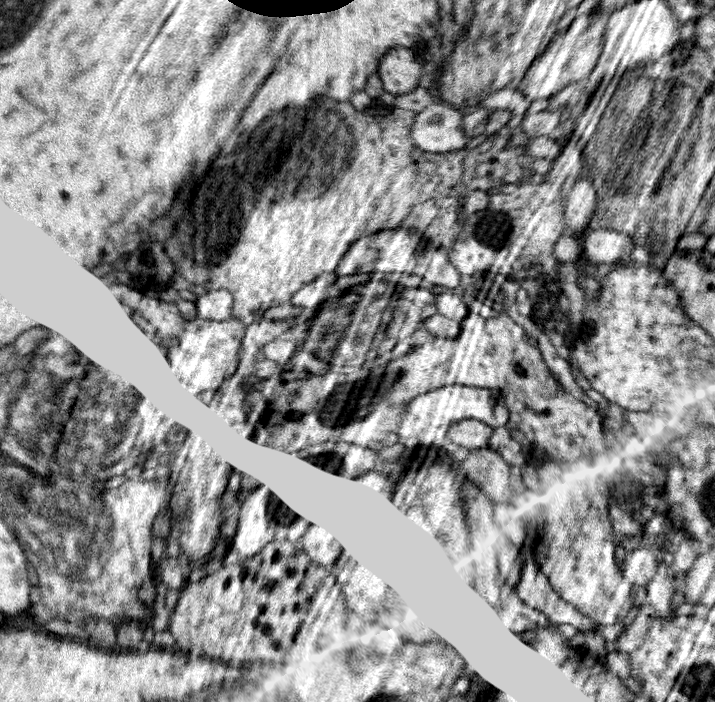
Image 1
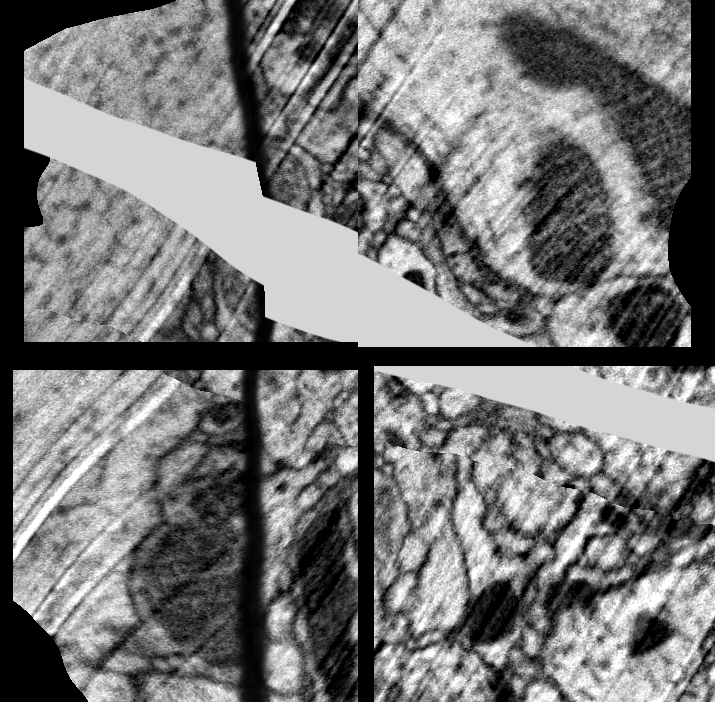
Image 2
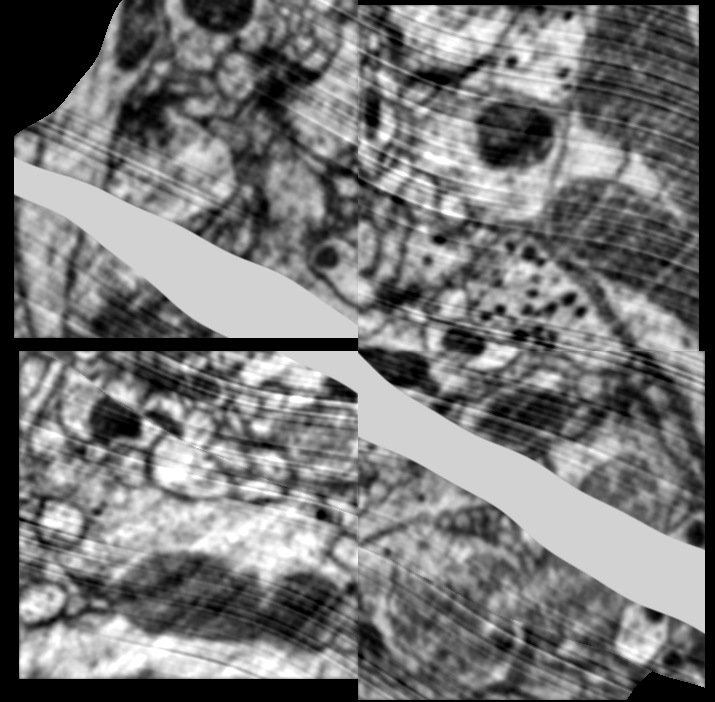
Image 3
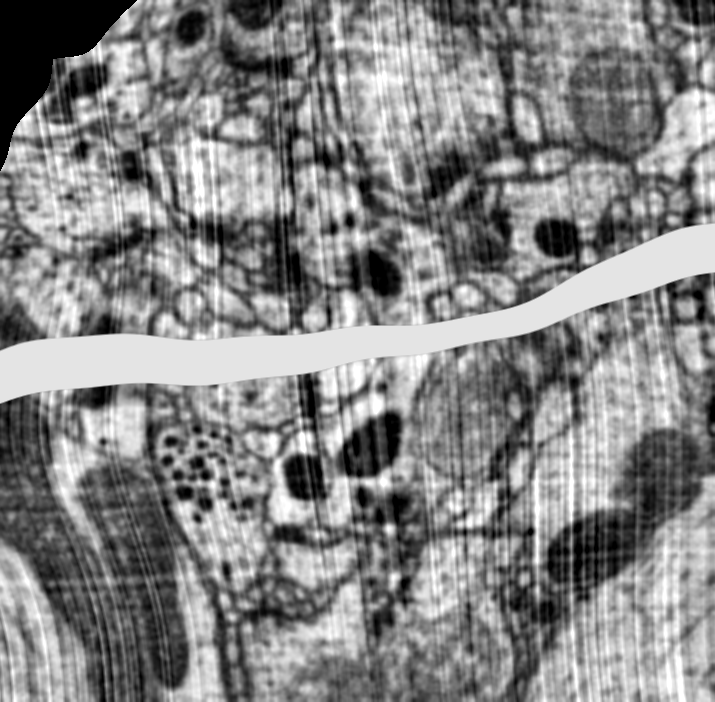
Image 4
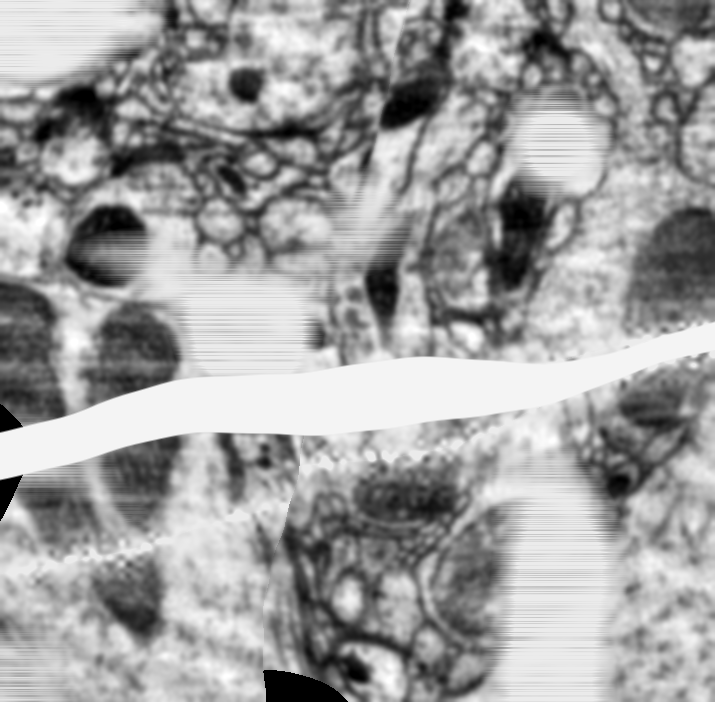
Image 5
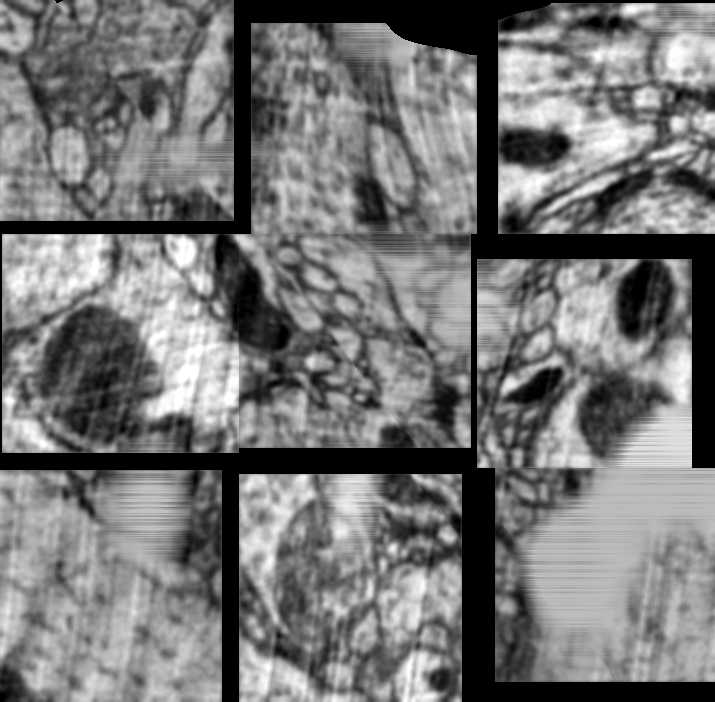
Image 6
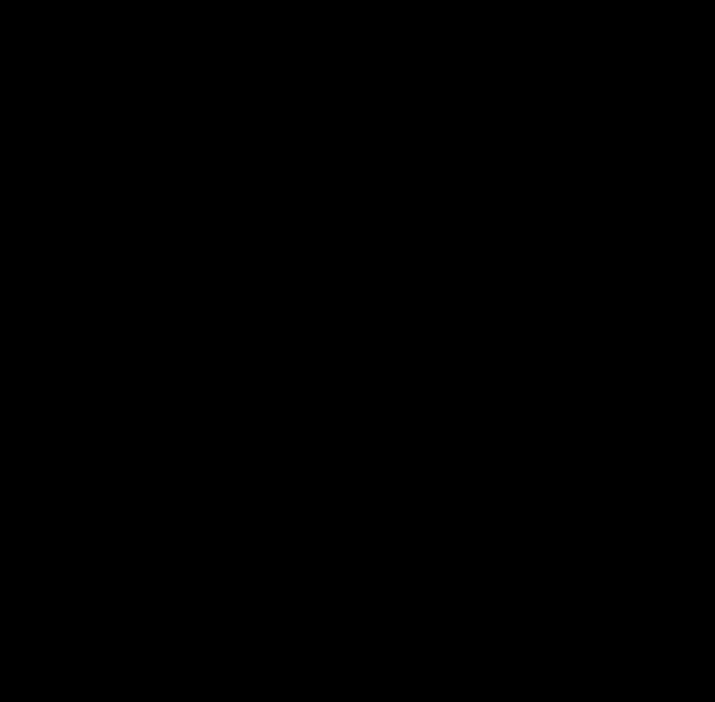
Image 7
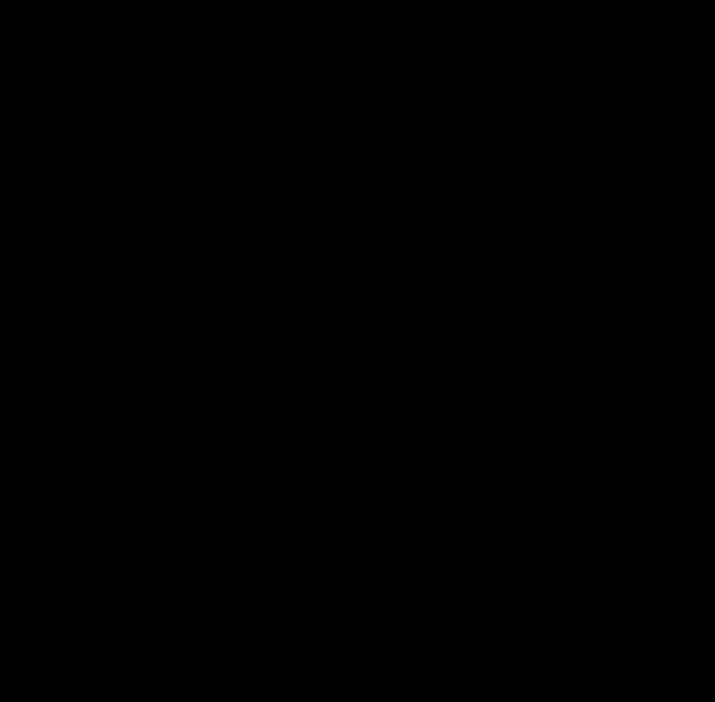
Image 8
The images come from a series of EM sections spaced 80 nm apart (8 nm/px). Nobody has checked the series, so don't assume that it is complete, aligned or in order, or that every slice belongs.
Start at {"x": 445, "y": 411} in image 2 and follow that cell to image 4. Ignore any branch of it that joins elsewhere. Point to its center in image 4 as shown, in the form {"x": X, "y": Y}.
{"x": 264, "y": 442}

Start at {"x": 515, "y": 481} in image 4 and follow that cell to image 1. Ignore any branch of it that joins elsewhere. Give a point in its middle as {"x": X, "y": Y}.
{"x": 321, "y": 289}

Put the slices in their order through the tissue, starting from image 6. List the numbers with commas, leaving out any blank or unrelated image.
6, 2, 5, 3, 1, 4

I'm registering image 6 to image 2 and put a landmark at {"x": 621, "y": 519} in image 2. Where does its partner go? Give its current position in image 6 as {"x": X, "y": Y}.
{"x": 532, "y": 281}

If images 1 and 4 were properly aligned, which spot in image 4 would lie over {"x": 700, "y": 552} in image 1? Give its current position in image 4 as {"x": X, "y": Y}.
{"x": 213, "y": 43}

